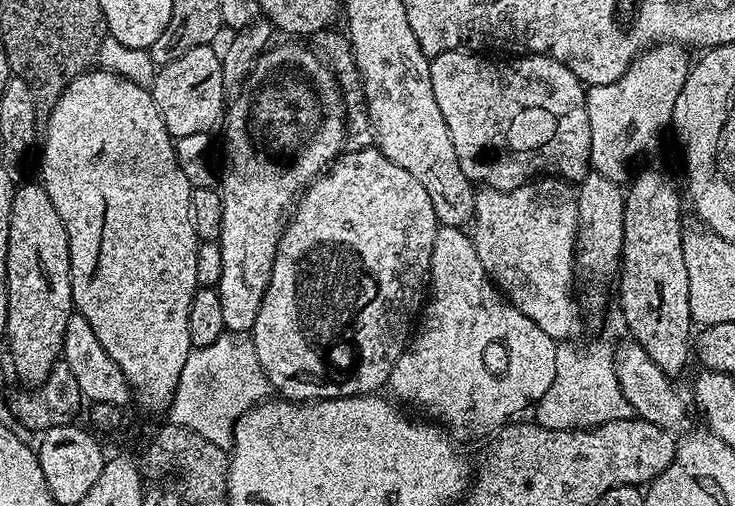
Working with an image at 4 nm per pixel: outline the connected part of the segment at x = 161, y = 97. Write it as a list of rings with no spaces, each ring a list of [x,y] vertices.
[[[212,44],[206,46],[194,46],[194,50],[186,50],[182,58],[174,62],[163,65],[160,72],[150,83],[150,91],[158,110],[162,114],[162,122],[166,122],[166,130],[174,138],[185,136],[186,134],[202,134],[203,132],[212,132],[213,129],[221,123],[222,117],[226,111],[226,89],[224,79],[222,78],[222,56],[219,51],[215,52]]]

